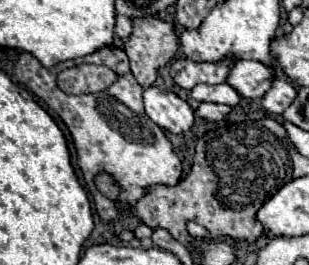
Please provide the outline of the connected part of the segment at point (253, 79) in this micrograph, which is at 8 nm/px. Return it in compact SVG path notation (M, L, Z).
M238 60L226 82L238 90L242 98L264 96L274 80L276 70L258 60Z

